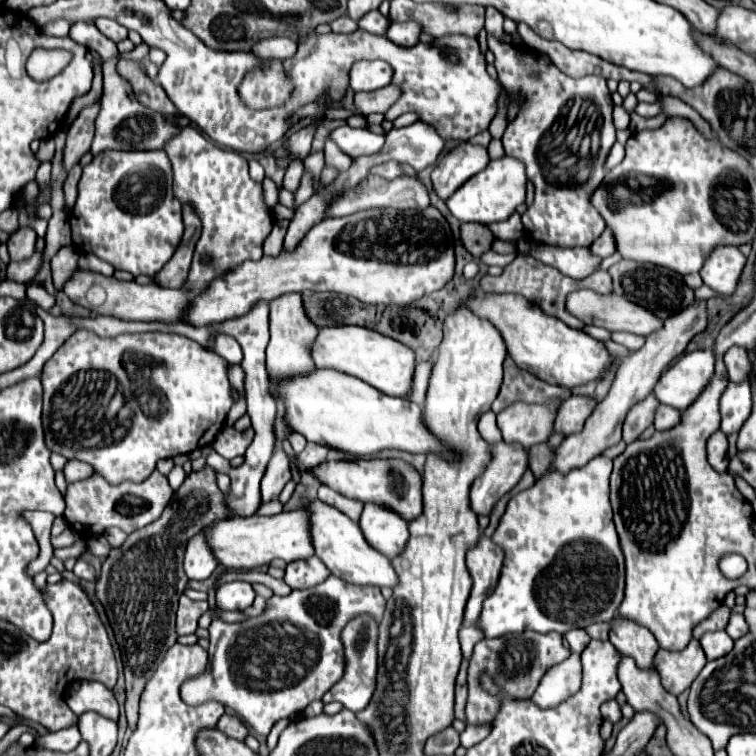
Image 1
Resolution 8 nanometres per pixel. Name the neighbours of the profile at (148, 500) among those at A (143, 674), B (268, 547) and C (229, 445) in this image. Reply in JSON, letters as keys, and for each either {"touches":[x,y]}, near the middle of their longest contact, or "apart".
{"A":{"touches":[156,518]},"B":"apart","C":"apart"}

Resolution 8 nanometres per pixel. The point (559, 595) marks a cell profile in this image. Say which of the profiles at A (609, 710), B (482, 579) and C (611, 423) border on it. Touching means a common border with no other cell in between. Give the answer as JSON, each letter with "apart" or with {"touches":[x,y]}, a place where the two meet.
{"A":"apart","B":{"touches":[498,578]},"C":{"touches":[575,467]}}

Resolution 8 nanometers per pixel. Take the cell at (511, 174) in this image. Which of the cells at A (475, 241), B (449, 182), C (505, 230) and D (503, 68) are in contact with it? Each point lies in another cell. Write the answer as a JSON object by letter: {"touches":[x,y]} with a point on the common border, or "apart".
{"A":{"touches":[476,222]},"B":{"touches":[469,178]},"C":{"touches":[503,220]},"D":{"touches":[522,161]}}

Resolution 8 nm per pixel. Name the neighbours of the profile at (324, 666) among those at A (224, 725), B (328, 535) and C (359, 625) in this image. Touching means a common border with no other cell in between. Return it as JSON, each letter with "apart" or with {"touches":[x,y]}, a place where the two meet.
{"A":{"touches":[241,719]},"B":{"touches":[354,583]},"C":{"touches":[342,645]}}

